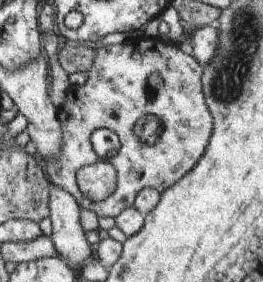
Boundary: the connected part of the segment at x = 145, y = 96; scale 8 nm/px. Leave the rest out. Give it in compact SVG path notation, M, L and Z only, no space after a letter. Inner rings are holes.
M147 35L137 41L96 46L96 56L88 71L87 81L82 86L67 89L66 100L57 109L62 127L61 155L57 160L47 160L44 166L47 179L53 185L68 191L83 210L91 210L97 217L115 219L125 208L133 207L137 194L143 188L151 188L162 194L189 173L205 153L214 123L202 88L203 67L194 57L181 52L178 46L172 41L164 43L159 37L150 38ZM151 73L158 73L163 79L163 84L157 90L151 89L147 84ZM100 127L114 131L121 147L118 154L109 159L116 171L116 188L105 199L93 201L80 190L76 171L101 161L89 140L93 131Z

